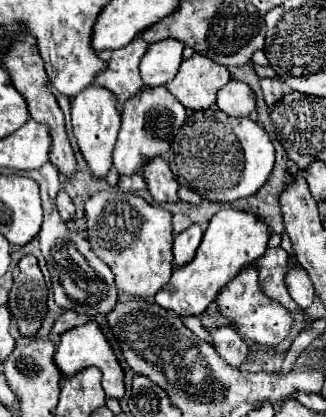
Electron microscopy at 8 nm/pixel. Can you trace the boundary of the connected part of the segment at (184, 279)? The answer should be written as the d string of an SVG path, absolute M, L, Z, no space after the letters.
M223 207L219 213L211 217L193 261L173 269L169 283L161 287L161 291L157 291L155 301L179 317L201 315L207 309L207 305L213 303L217 291L221 291L221 287L229 283L229 279L233 279L243 267L251 265L265 253L269 237L271 237L269 225L257 215L249 211Z

